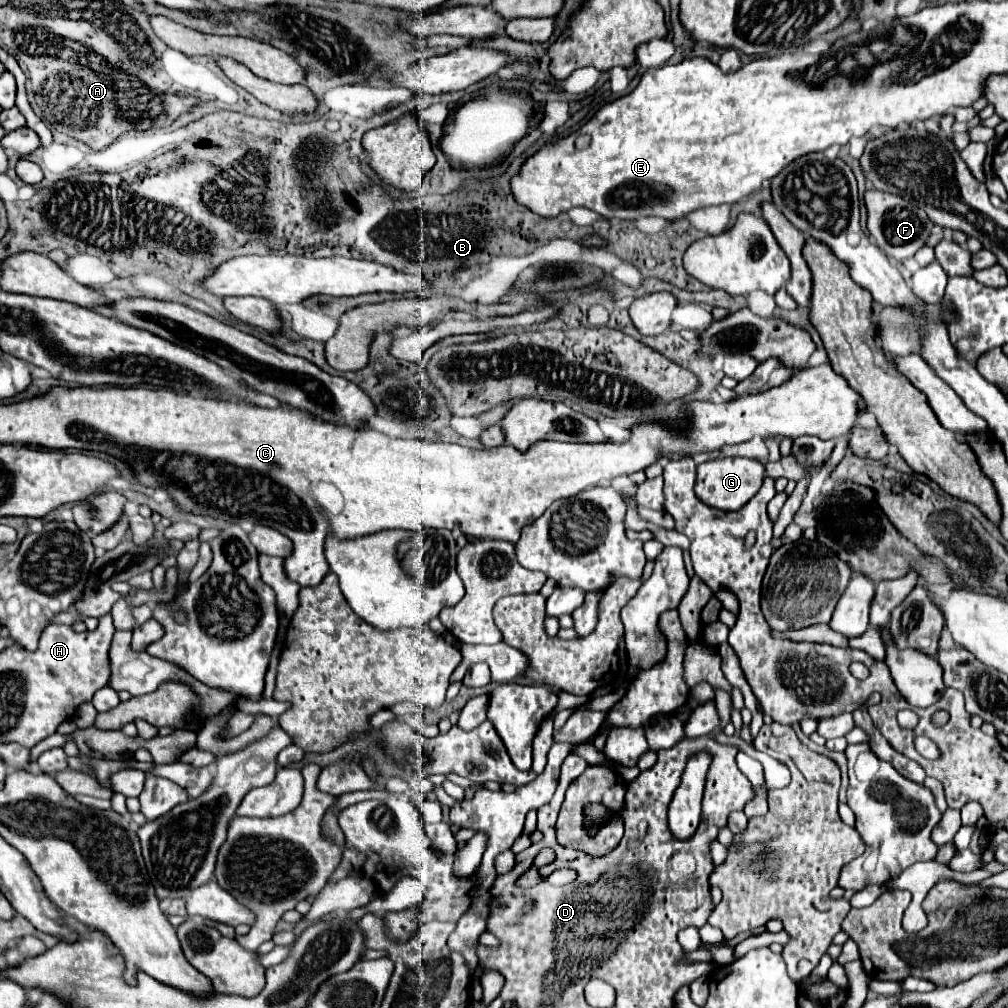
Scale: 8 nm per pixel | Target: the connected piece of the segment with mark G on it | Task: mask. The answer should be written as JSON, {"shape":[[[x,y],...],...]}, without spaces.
{"shape":[[[723,458],[723,460],[713,460],[697,466],[697,484],[695,484],[695,494],[697,498],[717,510],[723,512],[735,512],[743,508],[761,488],[761,482],[765,478],[765,466],[757,460],[751,458]]]}

